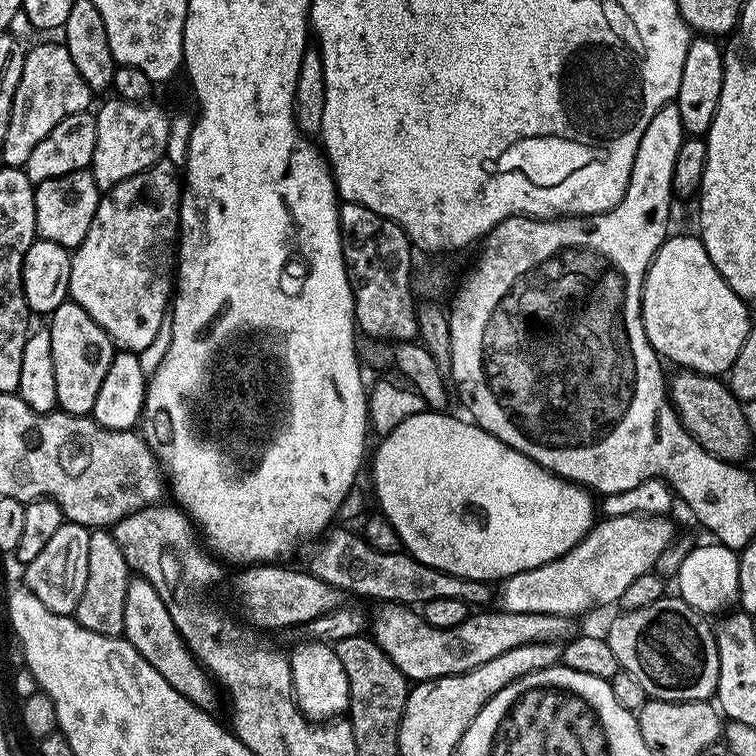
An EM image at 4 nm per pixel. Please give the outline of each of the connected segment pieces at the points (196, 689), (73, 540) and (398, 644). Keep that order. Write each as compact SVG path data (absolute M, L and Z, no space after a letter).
M139 574L133 575L126 586L126 626L123 639L129 640L134 650L138 650L138 654L142 654L142 658L146 658L146 662L150 662L150 666L154 666L154 670L158 670L158 674L162 674L162 678L166 678L166 682L178 690L178 694L205 710L213 707L212 677L184 645L184 640L174 626L174 618L170 618L170 610L166 610L166 602L162 602L158 590L154 590L152 583Z
M64 523L50 538L49 544L40 551L38 558L30 562L24 569L23 583L54 614L72 616L78 606L78 598L82 598L82 586L86 586L86 558L90 554L89 529L81 524Z
M384 604L381 612L374 616L370 632L376 644L402 670L409 681L433 680L443 676L453 676L474 670L514 646L527 644L560 644L577 635L573 617L554 614L514 614L503 610L480 610L469 615L458 626L450 630L438 630L425 622L423 615L415 607L406 604Z

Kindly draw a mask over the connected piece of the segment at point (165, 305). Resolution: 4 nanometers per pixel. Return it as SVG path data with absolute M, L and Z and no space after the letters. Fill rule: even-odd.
M162 158L158 163L152 164L146 170L142 170L138 174L134 174L130 178L126 178L126 182L118 182L118 186L107 189L106 194L101 195L100 205L94 214L94 222L90 222L90 230L86 230L86 238L82 238L82 242L77 246L72 255L72 265L70 266L70 280L68 295L71 303L82 306L82 310L86 310L86 314L90 314L90 318L94 318L94 322L98 322L98 326L102 326L102 330L106 330L106 334L112 340L113 345L121 352L134 352L139 354L146 350L146 346L150 346L154 342L154 338L158 335L158 330L166 324L166 317L170 312L170 301L174 296L174 277L178 267L178 237L180 235L180 193L182 191L182 176L174 165L168 161L168 158Z

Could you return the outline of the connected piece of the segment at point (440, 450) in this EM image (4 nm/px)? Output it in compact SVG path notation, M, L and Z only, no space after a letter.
M427 410L406 418L380 440L382 442L377 446L376 453L373 456L371 453L370 456L372 484L376 487L376 500L380 503L379 511L394 526L403 551L413 556L418 562L426 566L434 566L434 570L442 570L451 576L503 582L509 576L522 574L526 570L534 570L538 566L546 566L546 562L554 562L554 558L562 558L562 554L566 554L571 548L578 546L578 542L582 542L582 538L598 520L598 504L597 501L596 504L592 501L595 500L593 493L587 488L580 487L579 484L572 484L569 480L563 480L561 476L556 476L550 470L538 466L538 462L526 458L526 454L506 446L506 442L494 438L494 434L482 430L467 419L459 420L456 416L447 416L448 414L444 410Z

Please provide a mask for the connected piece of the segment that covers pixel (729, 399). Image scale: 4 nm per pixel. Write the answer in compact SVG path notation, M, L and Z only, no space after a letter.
M687 370L677 373L670 380L670 399L682 426L707 452L719 460L744 462L752 448L752 428L744 417L745 405L737 400L723 379Z

